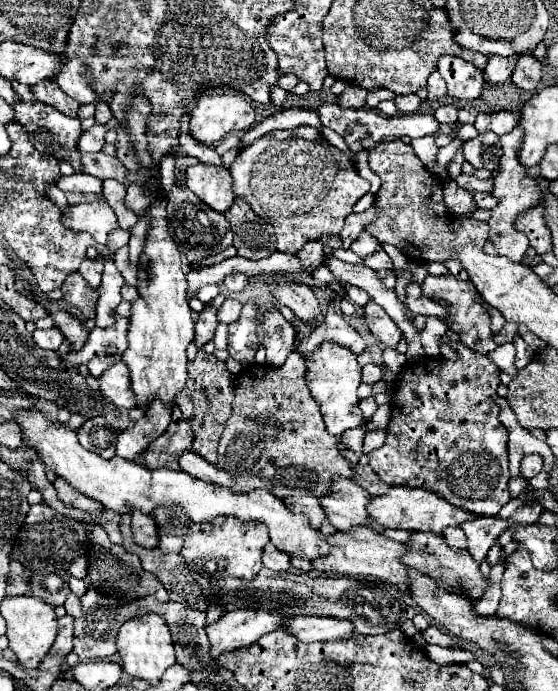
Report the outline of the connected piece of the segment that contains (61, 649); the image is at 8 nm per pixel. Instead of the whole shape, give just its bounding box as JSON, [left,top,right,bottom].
[51,615,73,655]

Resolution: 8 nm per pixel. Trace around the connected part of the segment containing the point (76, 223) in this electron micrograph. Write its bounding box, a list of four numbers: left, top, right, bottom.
[61,201,117,245]

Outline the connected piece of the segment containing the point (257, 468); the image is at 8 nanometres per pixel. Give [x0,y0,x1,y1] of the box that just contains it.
[219,351,353,497]

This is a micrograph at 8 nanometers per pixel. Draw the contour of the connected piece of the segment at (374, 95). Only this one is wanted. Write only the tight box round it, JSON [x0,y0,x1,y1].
[367,87,395,107]

